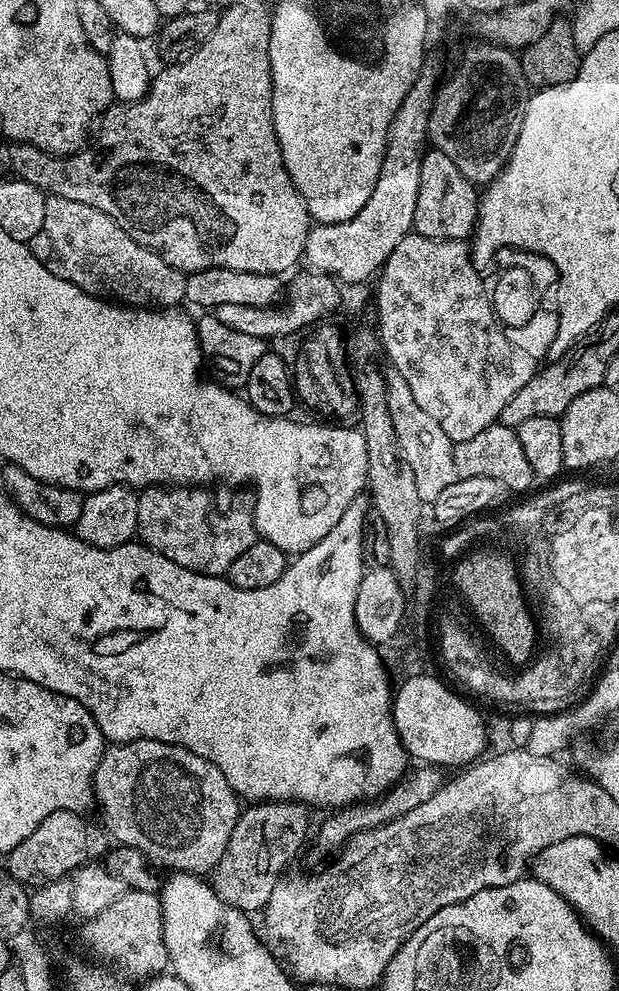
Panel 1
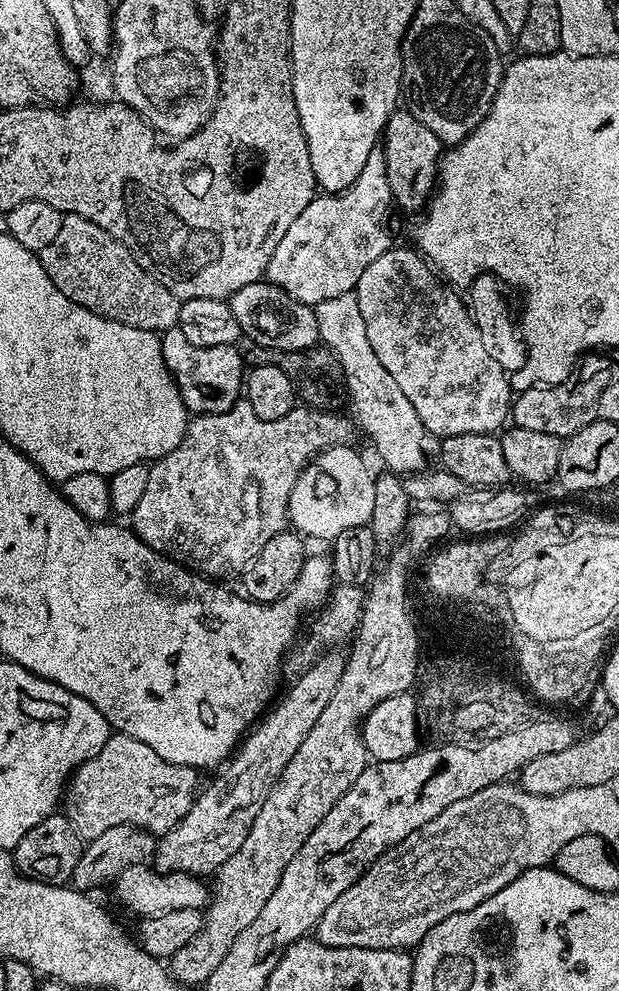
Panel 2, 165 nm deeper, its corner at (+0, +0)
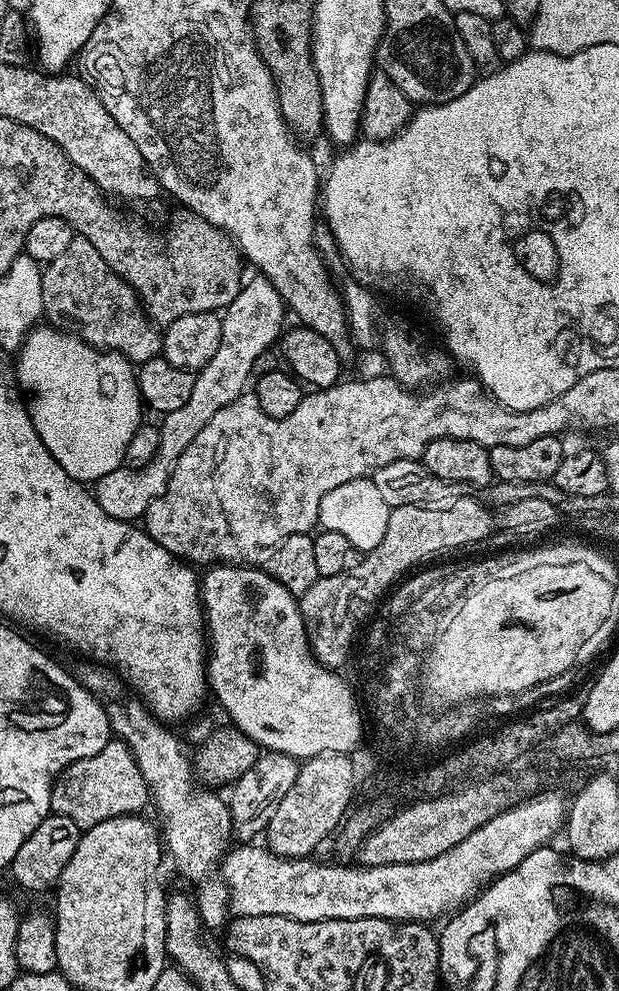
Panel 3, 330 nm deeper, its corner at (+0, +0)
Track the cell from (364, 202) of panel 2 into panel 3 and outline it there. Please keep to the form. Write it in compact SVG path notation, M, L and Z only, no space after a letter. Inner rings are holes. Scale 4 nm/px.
M263 274L253 275L253 280L243 285L228 307L223 309L220 321L222 322L222 342L218 342L218 350L214 350L214 358L206 362L206 366L195 373L196 381L190 390L190 398L178 406L178 410L163 413L159 421L160 441L158 454L146 462L141 468L121 466L118 470L110 470L100 480L95 481L94 495L98 506L110 514L110 518L136 522L143 517L144 511L158 498L168 485L170 474L186 446L198 438L198 430L222 410L222 406L230 406L240 396L244 395L253 379L252 367L260 360L260 355L268 347L275 345L282 335L280 323L286 316L284 299L278 290L266 279Z

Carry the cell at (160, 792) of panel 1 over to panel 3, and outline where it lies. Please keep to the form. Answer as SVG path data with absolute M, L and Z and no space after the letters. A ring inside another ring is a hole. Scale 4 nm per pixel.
M119 738L109 740L106 746L102 746L102 750L98 750L98 754L94 754L90 758L82 758L64 769L56 777L52 787L52 812L57 816L70 818L81 830L93 828L98 822L106 822L106 818L135 813L144 803L149 803L149 800L146 778L142 776L138 762L134 762L132 751Z

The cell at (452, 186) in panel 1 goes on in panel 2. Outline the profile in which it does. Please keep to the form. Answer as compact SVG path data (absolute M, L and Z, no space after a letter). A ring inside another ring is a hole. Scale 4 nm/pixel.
M397 110L393 112L392 117L386 122L382 133L382 147L384 149L384 157L386 158L386 178L390 178L390 190L392 191L395 207L399 211L401 208L404 212L418 211L417 213L419 213L429 203L430 197L433 195L438 183L440 162L442 159L442 145L440 140L434 134L434 130L422 126L422 122L418 122L418 118L414 118L412 112Z

